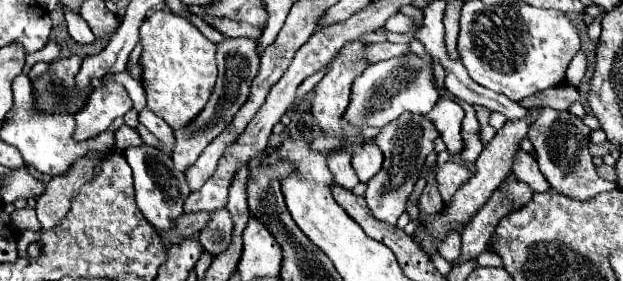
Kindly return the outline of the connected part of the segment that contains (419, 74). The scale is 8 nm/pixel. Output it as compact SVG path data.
M412 52L406 56L396 56L390 60L380 60L376 64L370 64L354 80L350 104L342 118L354 128L364 128L364 126L382 128L392 120L396 120L402 112L428 114L436 102L438 102L438 92L434 90L432 62Z

